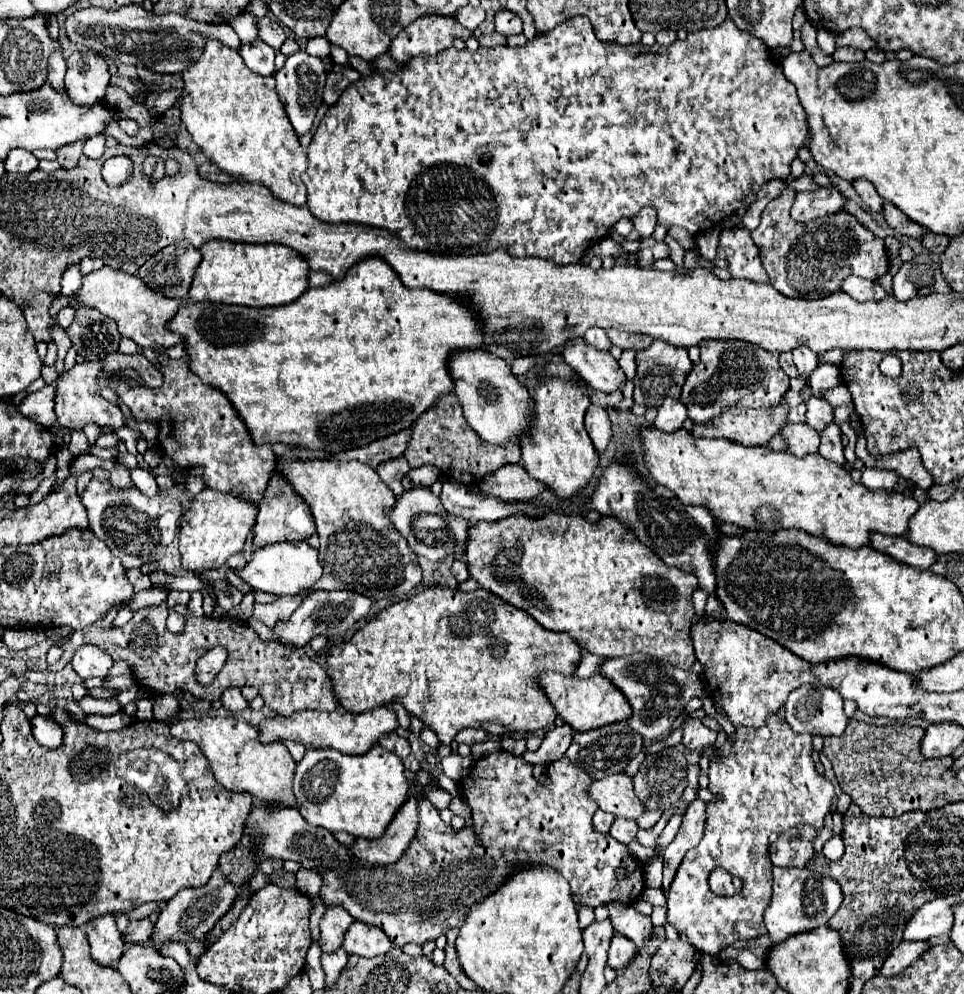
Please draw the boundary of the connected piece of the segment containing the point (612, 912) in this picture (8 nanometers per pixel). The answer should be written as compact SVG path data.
M613 902L607 908L609 908L609 918L613 922L615 932L633 940L637 948L643 948L643 944L651 938L651 930L653 930L651 918L643 916L633 906L621 904L621 902Z

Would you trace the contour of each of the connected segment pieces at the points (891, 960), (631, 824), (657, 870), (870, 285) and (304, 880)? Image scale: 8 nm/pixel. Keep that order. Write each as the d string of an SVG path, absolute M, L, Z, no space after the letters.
M901 942L883 962L881 974L885 978L899 976L905 968L909 968L925 950L929 950L927 942Z
M615 818L609 834L611 834L615 840L619 840L619 842L629 844L631 840L635 840L637 824L635 824L635 820L629 820L629 818Z
M659 850L659 856L653 860L647 860L643 864L645 868L645 886L647 888L661 888L661 872L663 872L663 850Z
M849 276L845 278L843 286L841 286L843 292L847 292L851 298L855 298L857 302L867 302L867 300L883 300L889 296L889 292L885 292L881 288L879 282L873 282L873 280L863 280L863 278L857 278L857 276Z
M299 868L299 872L297 872L295 876L297 876L297 890L301 890L301 892L307 894L307 896L319 894L319 888L321 888L321 876L319 876L317 872Z

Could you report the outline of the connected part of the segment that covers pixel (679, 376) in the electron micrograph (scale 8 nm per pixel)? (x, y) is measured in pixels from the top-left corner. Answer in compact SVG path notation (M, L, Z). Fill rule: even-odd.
M653 340L649 348L637 354L637 376L635 376L635 394L633 394L635 404L645 404L647 408L651 406L659 408L667 396L679 398L683 382L687 380L691 368L693 368L693 362L685 348L677 348L667 342Z

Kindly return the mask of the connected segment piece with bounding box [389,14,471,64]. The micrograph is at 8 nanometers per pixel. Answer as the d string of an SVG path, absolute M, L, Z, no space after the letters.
M425 14L393 38L389 54L399 64L407 64L415 56L437 54L453 46L455 38L467 40L469 36L471 36L471 30L461 28L457 22L453 22L451 16Z

